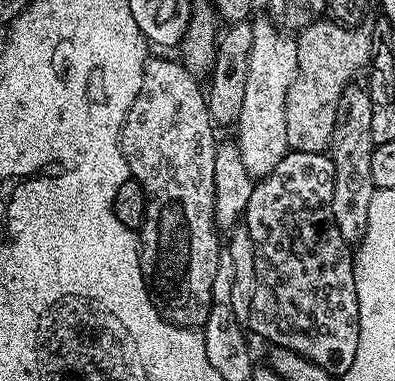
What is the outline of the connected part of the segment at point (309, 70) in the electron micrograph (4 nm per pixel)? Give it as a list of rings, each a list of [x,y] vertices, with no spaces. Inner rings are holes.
[[[320,18],[297,32],[299,78],[289,86],[289,94],[285,94],[285,130],[290,151],[326,153],[330,149],[333,122],[337,122],[337,102],[341,102],[341,94],[349,82],[354,81],[351,79],[371,61],[371,44],[364,30],[361,26],[344,28],[330,18]],[[315,60],[323,67],[316,72]]]

